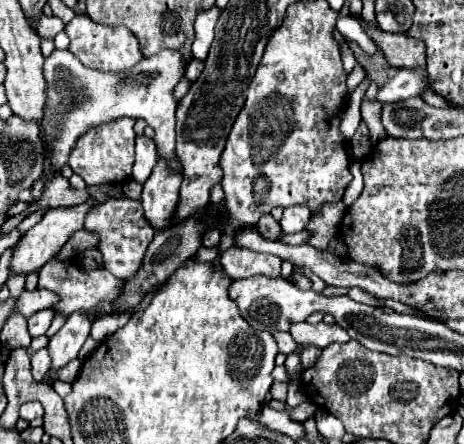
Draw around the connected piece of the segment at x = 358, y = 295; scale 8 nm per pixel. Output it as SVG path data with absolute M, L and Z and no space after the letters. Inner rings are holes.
M354 287L350 289L350 291L348 292L348 296L356 302L368 304L370 306L384 306L375 296L372 296L370 293L360 288Z

